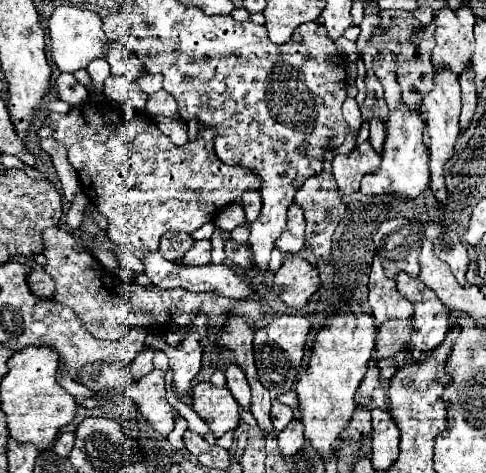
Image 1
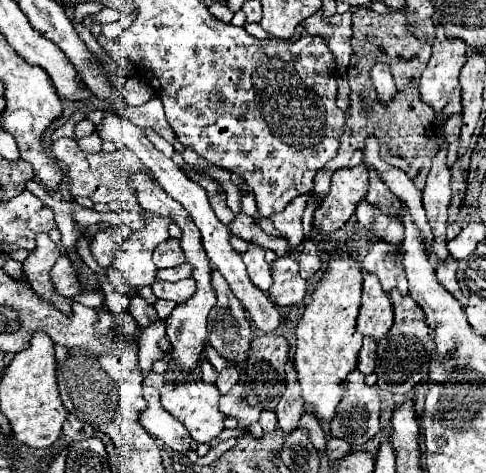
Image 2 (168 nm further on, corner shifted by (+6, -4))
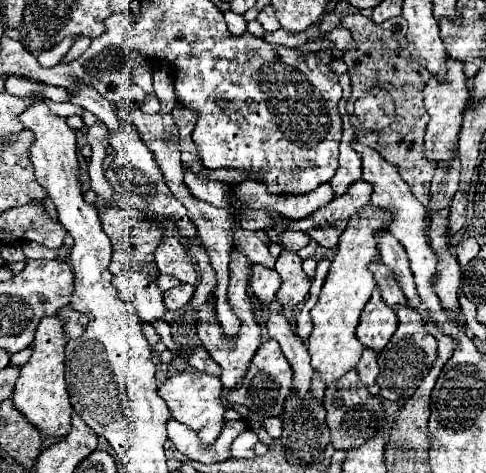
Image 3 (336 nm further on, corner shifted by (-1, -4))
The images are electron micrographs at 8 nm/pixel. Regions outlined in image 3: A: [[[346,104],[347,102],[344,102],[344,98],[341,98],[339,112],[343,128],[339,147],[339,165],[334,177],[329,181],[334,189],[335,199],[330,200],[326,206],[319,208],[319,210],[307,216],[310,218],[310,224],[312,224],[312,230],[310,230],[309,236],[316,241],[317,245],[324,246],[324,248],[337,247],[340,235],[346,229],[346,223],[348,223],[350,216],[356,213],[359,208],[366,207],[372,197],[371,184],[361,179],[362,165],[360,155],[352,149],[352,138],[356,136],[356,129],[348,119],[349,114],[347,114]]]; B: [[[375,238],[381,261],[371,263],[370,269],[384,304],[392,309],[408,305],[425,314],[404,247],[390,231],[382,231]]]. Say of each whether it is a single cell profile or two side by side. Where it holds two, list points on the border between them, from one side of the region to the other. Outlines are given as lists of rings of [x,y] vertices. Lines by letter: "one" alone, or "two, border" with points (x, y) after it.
A: two, border (360, 179), (355, 180), (344, 193), (335, 197)
B: two, border (381, 260), (397, 281), (398, 287), (408, 304)

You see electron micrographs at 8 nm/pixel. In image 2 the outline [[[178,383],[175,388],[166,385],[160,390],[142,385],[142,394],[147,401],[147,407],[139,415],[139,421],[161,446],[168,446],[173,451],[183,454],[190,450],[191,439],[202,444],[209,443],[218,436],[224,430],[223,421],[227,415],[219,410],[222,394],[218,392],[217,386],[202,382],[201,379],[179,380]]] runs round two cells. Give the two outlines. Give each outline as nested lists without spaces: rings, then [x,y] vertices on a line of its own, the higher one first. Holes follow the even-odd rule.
[[[201,379],[179,380],[178,383],[175,388],[169,388],[170,385],[166,385],[159,390],[161,405],[187,428],[190,439],[199,444],[209,443],[224,430],[223,421],[227,415],[219,410],[222,394],[218,392],[217,386],[202,382]]]
[[[142,385],[142,394],[144,400],[147,401],[147,407],[139,415],[139,421],[143,428],[153,438],[156,438],[161,446],[168,446],[180,454],[190,450],[189,431],[180,420],[163,408],[160,391],[155,387]]]

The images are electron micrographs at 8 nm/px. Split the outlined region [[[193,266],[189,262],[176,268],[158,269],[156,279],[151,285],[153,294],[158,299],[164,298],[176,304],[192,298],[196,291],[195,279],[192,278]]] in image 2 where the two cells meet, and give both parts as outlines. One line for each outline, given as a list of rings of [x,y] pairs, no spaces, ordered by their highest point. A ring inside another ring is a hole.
[[[184,262],[176,268],[158,269],[156,277],[167,282],[177,282],[192,277],[192,272],[193,266],[189,262]]]
[[[192,277],[177,282],[167,282],[156,278],[151,288],[158,299],[171,300],[178,305],[192,298],[196,291],[196,283]]]

